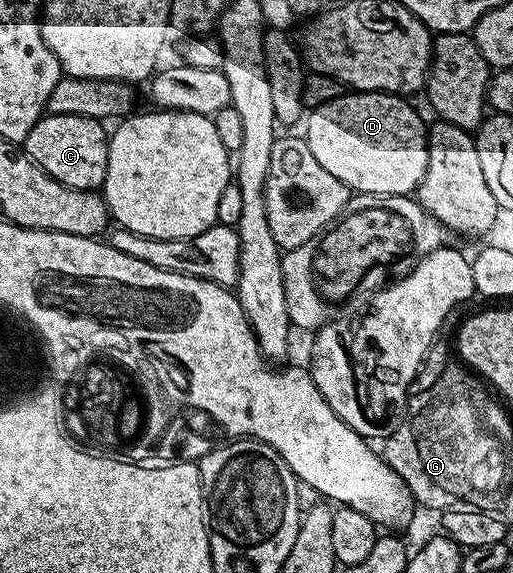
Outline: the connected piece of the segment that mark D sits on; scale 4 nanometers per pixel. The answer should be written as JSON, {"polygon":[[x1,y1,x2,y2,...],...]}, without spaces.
{"polygon":[[355,91,314,108,305,119,305,138,313,157,352,192,411,195,425,177,429,127,403,99,386,91]]}

